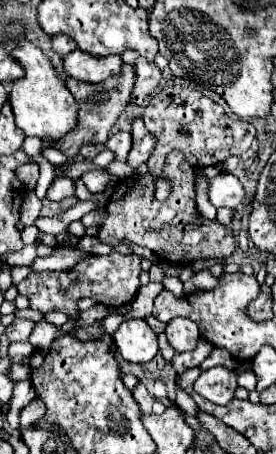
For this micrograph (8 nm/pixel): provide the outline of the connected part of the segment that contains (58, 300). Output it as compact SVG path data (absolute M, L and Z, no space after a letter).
M110 253L110 255L92 255L82 259L78 265L74 265L70 271L54 273L32 273L22 283L18 283L18 291L22 295L30 297L30 307L36 311L64 311L72 319L78 317L76 301L80 297L92 297L94 301L106 301L106 307L122 307L128 305L138 287L140 287L140 257L138 255L122 255L122 253Z

